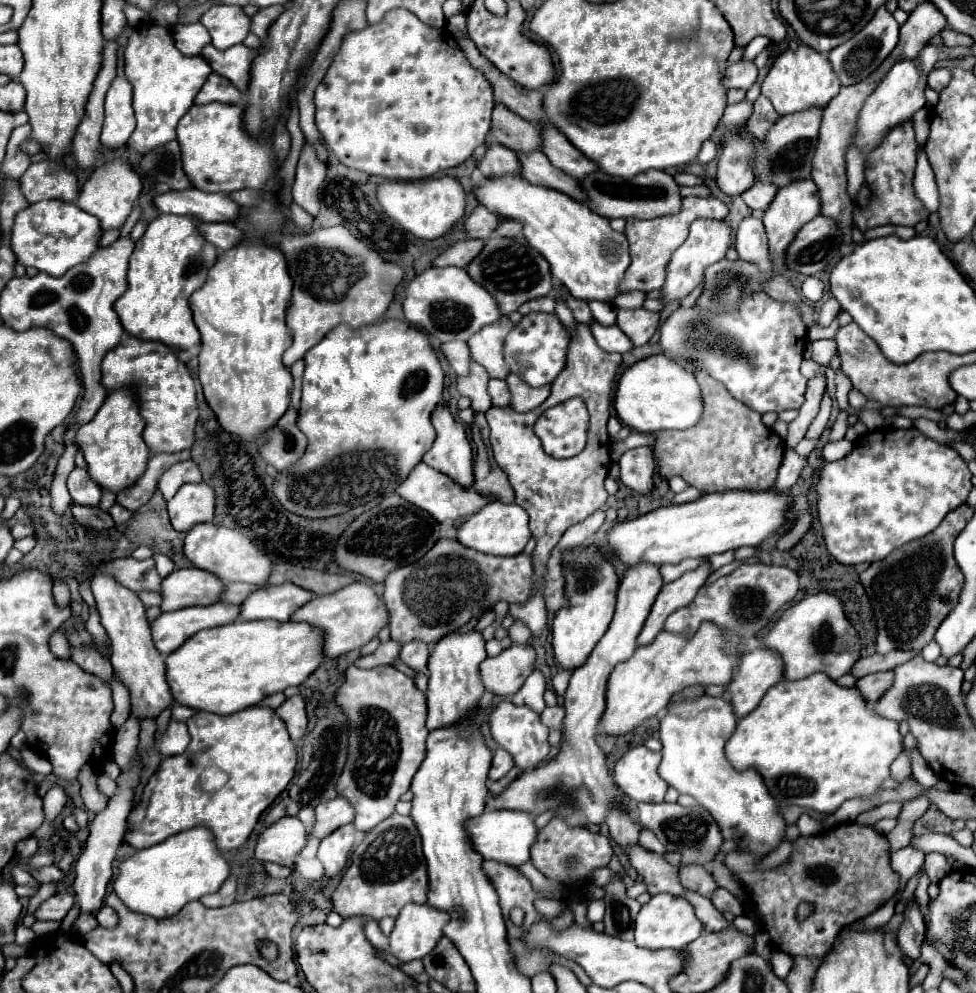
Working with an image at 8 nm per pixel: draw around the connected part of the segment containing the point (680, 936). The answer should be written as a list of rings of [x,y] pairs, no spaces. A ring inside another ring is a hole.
[[[667,893],[651,897],[637,915],[635,921],[635,943],[645,949],[685,949],[691,941],[695,941],[703,933],[701,921],[695,917],[691,903],[687,899],[679,899]]]

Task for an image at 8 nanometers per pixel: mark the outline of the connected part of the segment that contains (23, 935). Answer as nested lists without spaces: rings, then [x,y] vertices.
[[[21,923],[17,925],[17,939],[15,939],[15,943],[19,943],[19,945],[31,945],[35,939],[37,937],[35,937],[35,933],[31,933],[31,929],[27,929]]]

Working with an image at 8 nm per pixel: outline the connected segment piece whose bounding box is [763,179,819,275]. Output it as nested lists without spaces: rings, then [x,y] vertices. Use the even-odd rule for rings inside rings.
[[[811,179],[791,181],[791,185],[785,185],[783,189],[777,189],[775,199],[771,201],[767,211],[763,213],[763,225],[765,225],[765,231],[767,231],[767,239],[769,239],[769,251],[771,251],[775,275],[785,271],[783,259],[785,259],[787,245],[793,241],[799,227],[803,227],[815,215],[819,215],[819,193],[817,193],[817,185]]]

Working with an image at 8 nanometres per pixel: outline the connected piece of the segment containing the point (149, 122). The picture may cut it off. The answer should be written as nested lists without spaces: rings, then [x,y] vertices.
[[[157,23],[137,27],[125,47],[125,77],[133,85],[133,109],[137,119],[137,129],[129,137],[127,147],[137,153],[149,153],[149,149],[173,141],[177,121],[193,107],[195,95],[205,85],[211,71],[201,55],[187,57],[175,47],[169,27]]]

